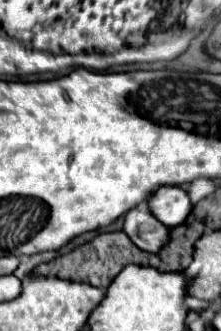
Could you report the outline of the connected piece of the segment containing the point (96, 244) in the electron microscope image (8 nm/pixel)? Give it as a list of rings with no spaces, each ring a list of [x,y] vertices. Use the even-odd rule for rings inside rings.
[[[117,231],[117,233],[101,233],[101,235],[97,235],[93,241],[87,241],[87,243],[83,243],[83,245],[75,247],[73,251],[55,257],[55,259],[49,261],[49,263],[37,265],[37,267],[31,271],[31,275],[59,277],[59,279],[67,279],[67,281],[75,281],[75,283],[87,283],[87,285],[93,285],[93,287],[107,289],[109,283],[119,275],[119,271],[121,271],[125,265],[129,265],[129,263],[143,265],[143,267],[155,267],[157,271],[163,271],[163,273],[175,271],[175,267],[157,265],[157,257],[159,257],[159,253],[155,255],[155,253],[145,253],[145,251],[137,249],[123,231]]]

